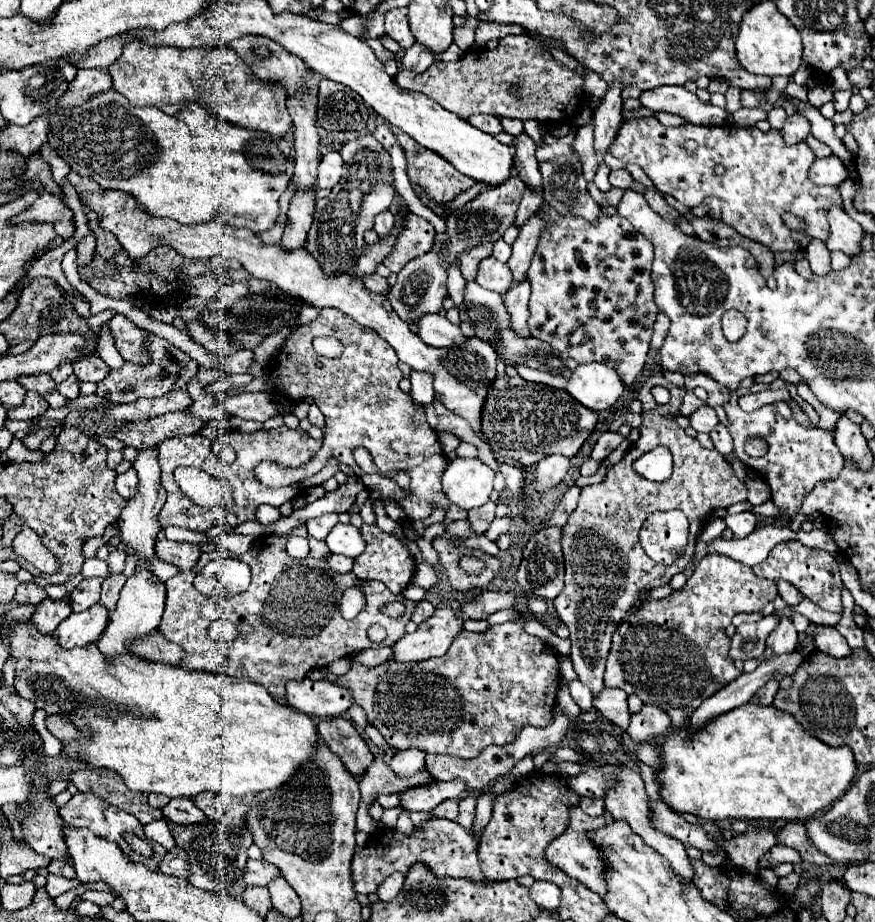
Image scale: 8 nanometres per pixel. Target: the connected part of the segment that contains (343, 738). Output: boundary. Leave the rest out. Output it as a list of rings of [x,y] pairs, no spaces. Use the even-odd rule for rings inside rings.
[[[325,718],[319,720],[317,730],[335,756],[341,758],[341,762],[347,766],[347,770],[359,778],[367,766],[373,762],[373,754],[369,752],[365,740],[355,730],[353,722],[347,718]]]

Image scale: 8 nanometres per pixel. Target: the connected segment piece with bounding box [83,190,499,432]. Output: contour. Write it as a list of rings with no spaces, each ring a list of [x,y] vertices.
[[[121,190],[85,194],[83,198],[87,206],[101,216],[101,228],[113,232],[131,258],[141,258],[159,244],[167,244],[189,258],[235,258],[253,278],[269,280],[287,294],[303,298],[319,310],[331,306],[345,312],[355,322],[375,330],[383,340],[387,340],[397,352],[399,360],[409,364],[411,370],[431,374],[437,400],[453,414],[463,416],[471,424],[473,432],[481,432],[481,406],[485,404],[485,396],[489,394],[489,384],[493,384],[493,380],[497,378],[495,366],[499,362],[495,350],[487,342],[481,342],[479,338],[465,338],[465,344],[453,344],[453,348],[433,348],[423,344],[419,336],[409,330],[409,324],[405,324],[397,316],[397,312],[393,312],[385,296],[369,292],[359,280],[353,280],[353,274],[325,274],[319,268],[319,262],[305,248],[287,254],[281,250],[281,246],[261,244],[259,236],[251,230],[233,228],[223,220],[211,220],[205,224],[181,224],[171,218],[153,218],[145,210],[141,210],[133,196]]]

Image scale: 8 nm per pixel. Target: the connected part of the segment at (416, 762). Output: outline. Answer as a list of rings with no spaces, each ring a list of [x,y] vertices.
[[[403,750],[397,752],[391,762],[389,768],[393,768],[393,772],[397,772],[397,776],[413,776],[417,774],[421,768],[425,768],[425,752],[421,750]]]

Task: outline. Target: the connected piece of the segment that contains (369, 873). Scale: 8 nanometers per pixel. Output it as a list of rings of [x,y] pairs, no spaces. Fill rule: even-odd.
[[[431,818],[421,826],[417,826],[413,836],[405,836],[395,830],[381,830],[373,834],[369,844],[353,856],[351,874],[355,882],[355,892],[375,894],[379,884],[387,876],[391,876],[395,870],[405,874],[415,862],[423,862],[437,876],[453,876],[453,878],[473,880],[479,884],[487,882],[481,872],[481,860],[477,856],[477,840],[465,828],[461,828],[451,820]]]

